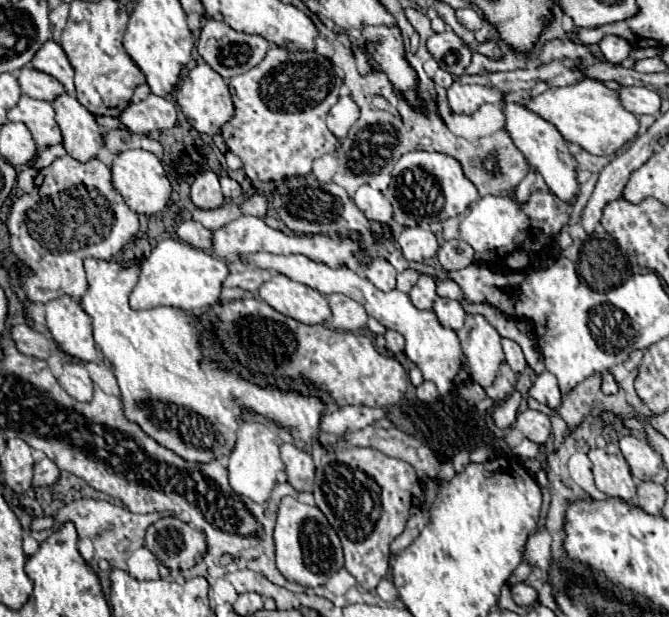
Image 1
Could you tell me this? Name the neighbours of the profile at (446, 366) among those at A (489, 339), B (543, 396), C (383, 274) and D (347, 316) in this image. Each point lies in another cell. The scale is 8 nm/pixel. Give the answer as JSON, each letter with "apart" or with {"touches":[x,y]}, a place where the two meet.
{"A":{"touches":[463,354]},"B":"apart","C":{"touches":[373,283]},"D":{"touches":[353,300]}}

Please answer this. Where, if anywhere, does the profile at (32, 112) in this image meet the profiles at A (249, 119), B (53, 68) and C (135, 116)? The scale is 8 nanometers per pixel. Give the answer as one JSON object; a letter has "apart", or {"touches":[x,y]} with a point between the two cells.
{"A":"apart","B":"apart","C":"apart"}

